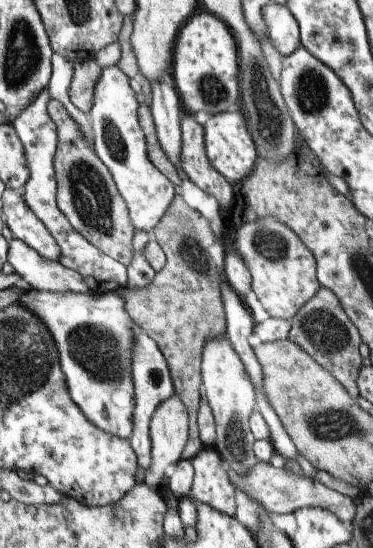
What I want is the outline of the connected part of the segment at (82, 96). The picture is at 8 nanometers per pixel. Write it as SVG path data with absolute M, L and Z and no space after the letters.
M93 60L74 62L74 74L69 90L71 102L88 115L94 105L94 87L100 77L101 69Z

